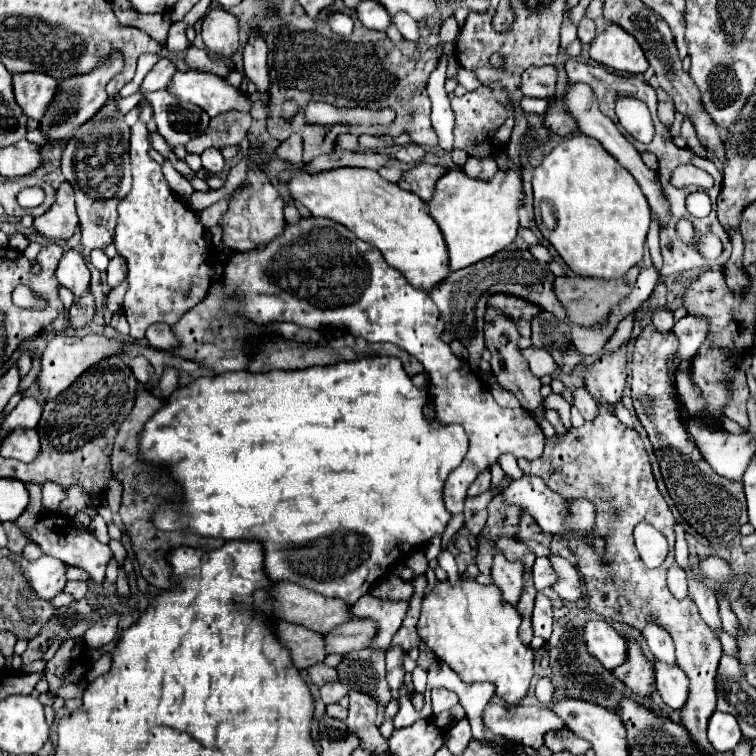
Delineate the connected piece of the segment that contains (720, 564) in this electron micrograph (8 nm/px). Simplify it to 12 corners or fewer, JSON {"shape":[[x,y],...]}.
{"shape":[[719,556],[701,560],[699,570],[721,584],[731,576],[731,566]]}

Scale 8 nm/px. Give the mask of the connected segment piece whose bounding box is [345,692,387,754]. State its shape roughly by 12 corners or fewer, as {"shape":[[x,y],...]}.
{"shape":[[349,694],[347,728],[373,754],[387,748],[375,726],[377,702]]}

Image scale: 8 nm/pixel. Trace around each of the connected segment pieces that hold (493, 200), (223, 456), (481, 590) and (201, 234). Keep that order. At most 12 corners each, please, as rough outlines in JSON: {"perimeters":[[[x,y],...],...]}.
{"perimeters":[[[523,178],[439,182],[429,210],[451,270],[507,250],[519,230]],[[399,358],[225,372],[141,434],[273,582],[355,604],[467,454]],[[437,582],[419,638],[517,706],[535,654],[495,584]],[[131,128],[115,246],[125,318],[143,340],[209,290],[215,256],[195,212]]]}

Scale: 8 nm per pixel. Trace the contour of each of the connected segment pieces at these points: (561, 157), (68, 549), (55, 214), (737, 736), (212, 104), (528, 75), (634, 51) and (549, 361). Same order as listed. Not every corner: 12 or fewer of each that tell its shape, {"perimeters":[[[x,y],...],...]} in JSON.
{"perimeters":[[[573,132],[533,174],[535,222],[577,276],[639,264],[649,204]],[[43,514],[29,530],[5,522],[7,548],[27,542],[101,584],[111,550],[69,518]],[[61,184],[49,212],[33,220],[37,234],[69,240],[79,226],[75,192]],[[715,712],[709,742],[717,752],[733,750],[741,740],[737,718]],[[203,72],[175,74],[169,86],[211,118],[251,112],[247,92]],[[531,66],[523,72],[523,94],[555,94],[557,68]],[[615,24],[591,42],[589,56],[633,76],[649,68],[645,52]],[[529,346],[523,350],[531,372],[547,376],[557,370],[551,354]]]}

